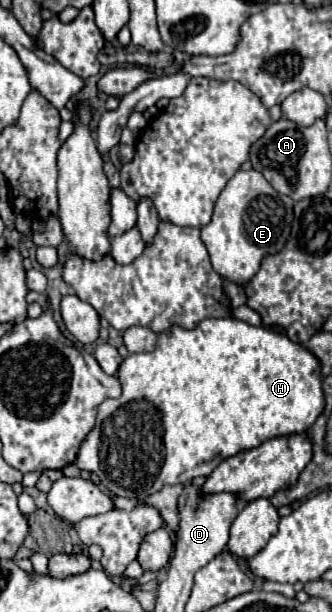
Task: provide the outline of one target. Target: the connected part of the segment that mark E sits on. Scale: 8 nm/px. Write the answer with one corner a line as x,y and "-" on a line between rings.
237,171
219,199
215,201
215,211
211,223
201,229
201,241
205,243
213,269
227,281
245,285
259,271
265,255
275,255
283,251
293,221
293,201
287,195
277,193
261,173

